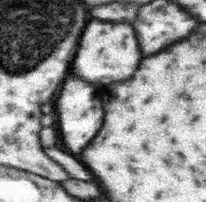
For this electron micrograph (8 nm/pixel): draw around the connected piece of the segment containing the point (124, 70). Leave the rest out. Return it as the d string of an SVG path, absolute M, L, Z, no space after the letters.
M93 19L91 23L88 23L88 28L84 29L76 53L77 61L73 63L75 75L81 76L85 81L97 87L131 79L143 61L143 53L141 53L139 39L133 25L99 21L99 19Z

